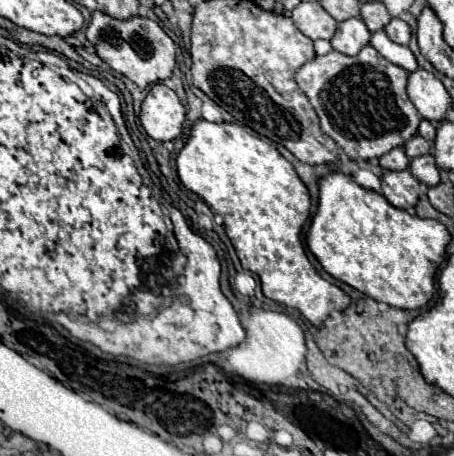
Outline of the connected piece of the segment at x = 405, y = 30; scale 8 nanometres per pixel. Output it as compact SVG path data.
M392 19L386 27L384 27L384 31L386 31L386 35L394 41L394 43L400 43L400 45L408 45L408 41L410 41L410 27L408 27L408 23L404 23L402 19Z

